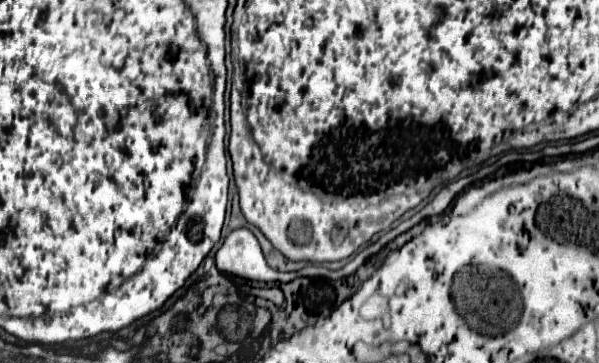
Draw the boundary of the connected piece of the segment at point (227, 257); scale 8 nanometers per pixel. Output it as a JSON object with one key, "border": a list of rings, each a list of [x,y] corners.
{"border":[[[248,228],[232,230],[226,236],[224,244],[216,252],[216,266],[220,272],[258,282],[290,282],[298,276],[308,276],[308,268],[298,272],[272,270],[264,260],[256,236]]]}

